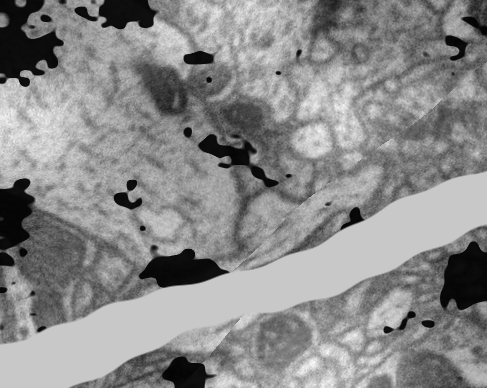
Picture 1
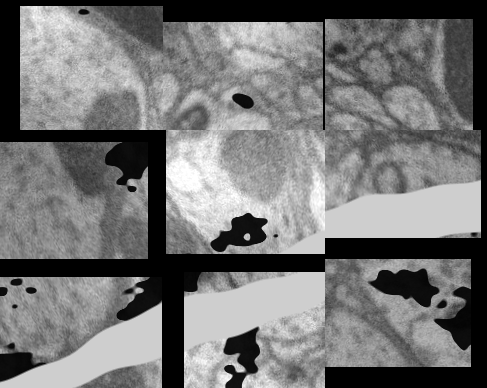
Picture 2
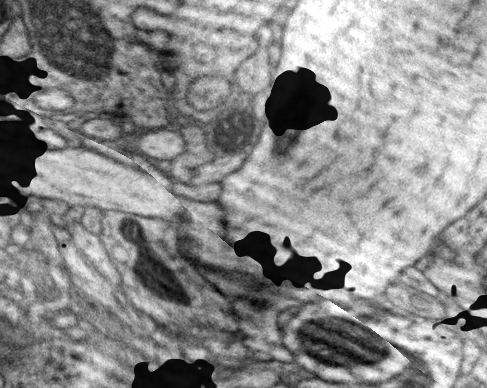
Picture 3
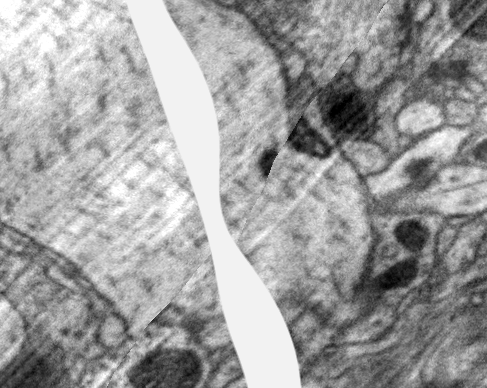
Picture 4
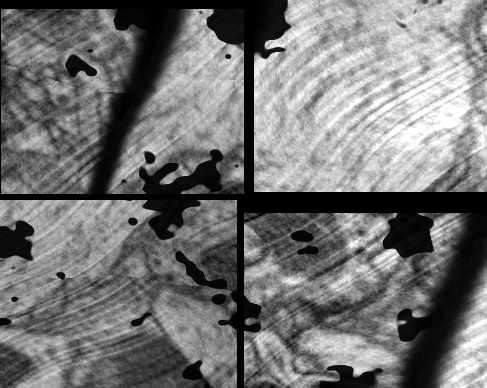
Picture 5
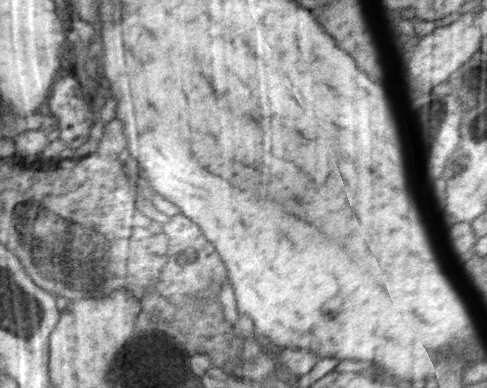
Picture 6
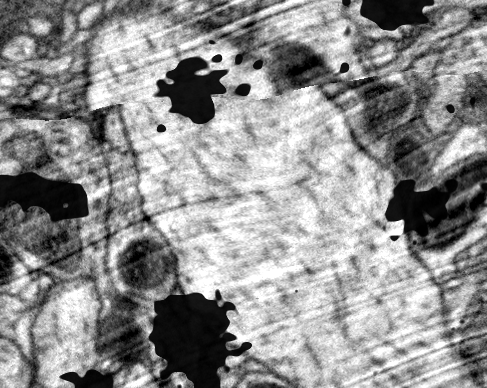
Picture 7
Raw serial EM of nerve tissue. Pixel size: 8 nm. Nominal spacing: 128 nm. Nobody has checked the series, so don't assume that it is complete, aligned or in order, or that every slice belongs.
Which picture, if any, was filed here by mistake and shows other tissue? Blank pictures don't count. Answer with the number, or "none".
2

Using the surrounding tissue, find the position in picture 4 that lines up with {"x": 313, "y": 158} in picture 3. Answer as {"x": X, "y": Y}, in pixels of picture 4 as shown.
{"x": 240, "y": 176}

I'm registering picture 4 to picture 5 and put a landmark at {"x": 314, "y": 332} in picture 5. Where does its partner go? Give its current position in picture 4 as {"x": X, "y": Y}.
{"x": 461, "y": 85}

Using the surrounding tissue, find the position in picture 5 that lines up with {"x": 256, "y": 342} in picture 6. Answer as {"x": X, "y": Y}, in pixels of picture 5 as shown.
{"x": 22, "y": 332}

